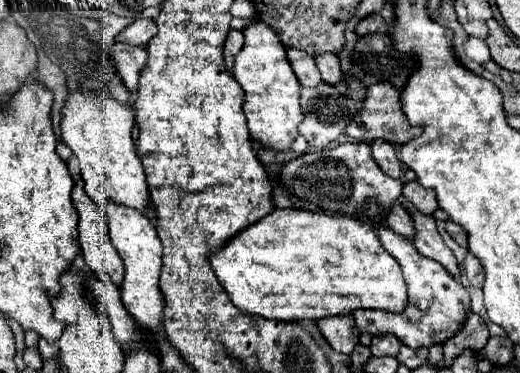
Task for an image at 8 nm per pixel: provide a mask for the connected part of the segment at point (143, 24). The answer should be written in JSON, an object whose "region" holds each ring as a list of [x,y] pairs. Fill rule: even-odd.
{"region":[[[138,18],[138,20],[134,20],[134,24],[130,24],[128,28],[124,28],[124,30],[116,36],[116,40],[126,42],[126,44],[134,44],[134,46],[144,46],[154,34],[156,34],[156,24],[154,24],[154,20]]]}

